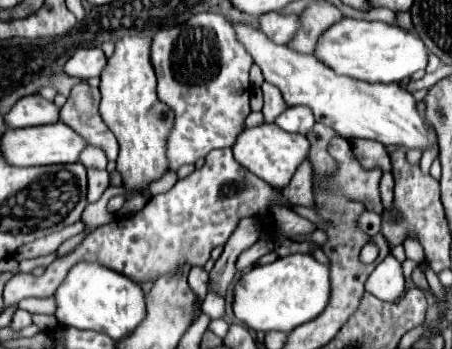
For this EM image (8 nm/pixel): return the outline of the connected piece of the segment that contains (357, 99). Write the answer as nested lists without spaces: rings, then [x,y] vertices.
[[[231,23],[237,41],[261,67],[267,83],[275,85],[287,105],[307,105],[313,109],[315,119],[327,127],[333,127],[343,137],[359,137],[379,141],[385,147],[403,145],[405,149],[425,151],[435,135],[427,131],[423,117],[415,109],[415,99],[399,83],[367,83],[345,75],[333,73],[325,63],[317,61],[315,55],[303,55],[287,45],[277,45],[261,33],[259,27],[249,27],[245,23]]]

